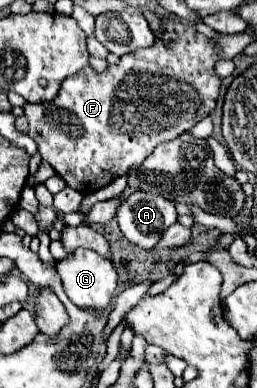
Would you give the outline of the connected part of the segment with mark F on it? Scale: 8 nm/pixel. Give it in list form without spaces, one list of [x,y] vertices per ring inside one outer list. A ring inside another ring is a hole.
[[[164,18],[164,30],[164,34],[156,36],[152,48],[122,56],[116,66],[110,66],[102,74],[86,66],[76,78],[66,78],[62,82],[54,100],[40,104],[28,102],[22,106],[30,122],[28,136],[38,144],[42,160],[48,162],[70,188],[90,194],[110,184],[114,178],[126,174],[130,166],[142,164],[158,144],[178,138],[214,110],[220,92],[220,78],[214,72],[218,60],[214,46],[204,34],[198,34],[192,26],[178,20]]]

